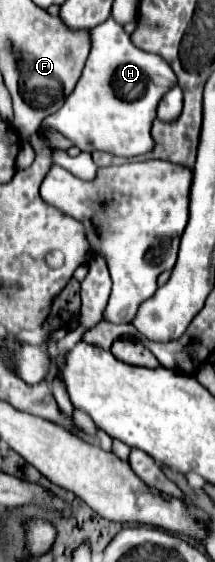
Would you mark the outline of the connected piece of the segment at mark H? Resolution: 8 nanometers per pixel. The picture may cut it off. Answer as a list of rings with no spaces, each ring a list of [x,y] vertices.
[[[111,18],[91,30],[91,54],[75,90],[63,108],[47,116],[43,124],[61,132],[83,152],[103,150],[125,158],[145,154],[153,150],[149,130],[157,114],[157,104],[175,82],[171,66],[159,54],[149,54],[133,46],[123,26]]]

